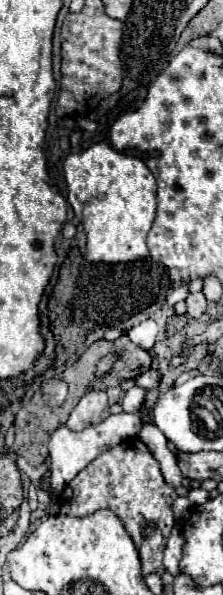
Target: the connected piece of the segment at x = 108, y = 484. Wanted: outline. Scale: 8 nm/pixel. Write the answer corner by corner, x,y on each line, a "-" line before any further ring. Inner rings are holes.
127,439
113,449
107,449
95,461
91,461
77,477
67,485
63,493
61,513
71,517
85,517
99,509
111,509
123,519
125,529
135,541
143,565
143,575
163,575
163,549
171,529
175,525
171,505
177,499
177,491
165,483
157,459
147,445
139,439

